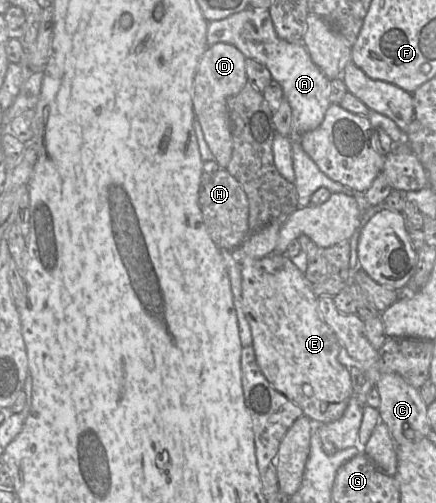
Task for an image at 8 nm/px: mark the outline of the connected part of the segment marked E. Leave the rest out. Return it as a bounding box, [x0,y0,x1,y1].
[240,252,352,423]

